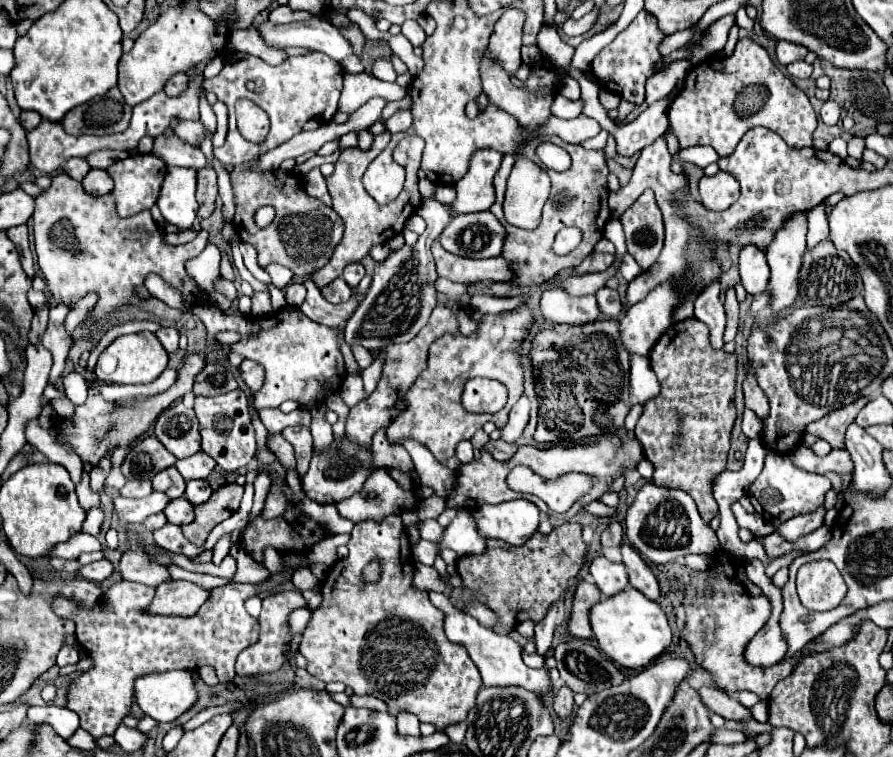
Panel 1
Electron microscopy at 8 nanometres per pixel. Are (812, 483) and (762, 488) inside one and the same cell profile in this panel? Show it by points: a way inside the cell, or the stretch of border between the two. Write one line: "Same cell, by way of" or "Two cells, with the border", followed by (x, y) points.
Same cell, by way of (763, 477)

